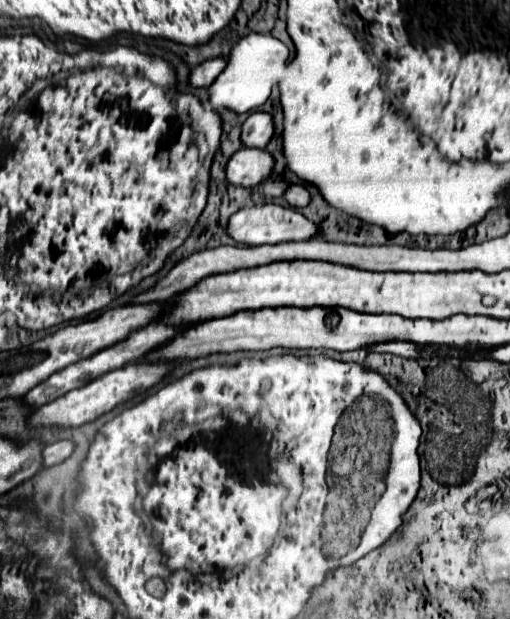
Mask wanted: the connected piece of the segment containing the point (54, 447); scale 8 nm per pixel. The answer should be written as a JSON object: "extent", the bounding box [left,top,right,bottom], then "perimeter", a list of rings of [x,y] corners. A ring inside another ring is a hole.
{"extent":[43,441,73,467],"perimeter":[[[57,441],[47,447],[43,447],[43,467],[53,467],[61,461],[65,461],[73,453],[71,441]]]}

